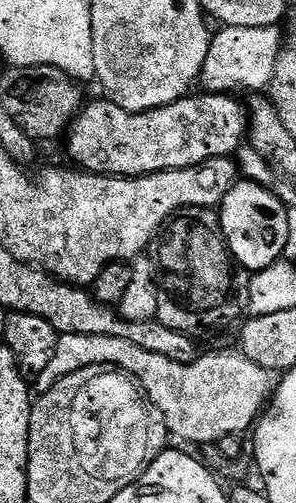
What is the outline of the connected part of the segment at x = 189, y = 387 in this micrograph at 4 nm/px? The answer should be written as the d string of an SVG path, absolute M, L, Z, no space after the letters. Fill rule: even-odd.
M60 334L59 347L55 353L57 359L58 377L64 378L73 372L81 372L81 368L93 368L94 366L106 366L117 370L129 372L143 386L144 392L161 412L168 431L187 442L209 442L216 444L223 436L230 433L246 435L258 423L269 399L273 394L272 375L265 368L253 364L242 352L231 350L219 350L216 354L200 353L198 358L189 364L181 364L177 360L169 360L169 356L161 356L157 352L148 352L133 340L118 338L117 336L73 336L72 334Z

